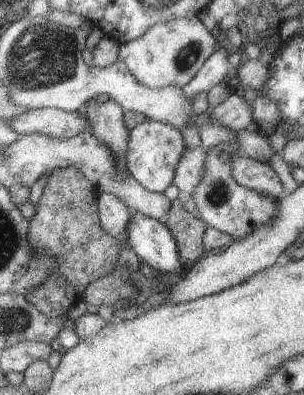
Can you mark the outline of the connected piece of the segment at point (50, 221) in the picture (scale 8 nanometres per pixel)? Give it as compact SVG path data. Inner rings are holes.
M66 167L62 169L51 169L44 187L42 195L38 202L33 205L34 215L28 219L28 242L34 248L36 254L41 254L42 250L52 252L56 258L56 266L54 270L46 276L46 280L34 288L34 292L30 292L25 296L30 304L34 304L34 308L38 312L42 312L46 318L56 318L65 316L68 308L81 300L82 292L89 282L110 274L116 266L118 260L118 252L122 250L122 243L116 238L112 238L106 234L99 223L97 211L97 198L94 198L95 186L92 186L84 175L74 167Z

